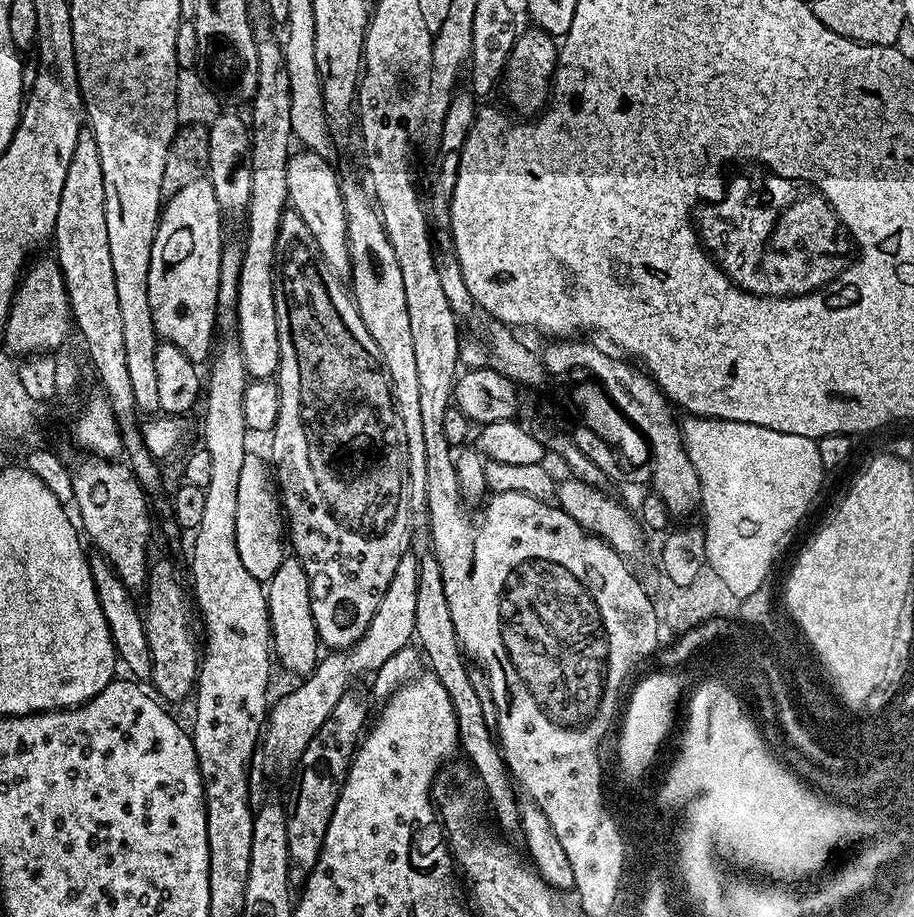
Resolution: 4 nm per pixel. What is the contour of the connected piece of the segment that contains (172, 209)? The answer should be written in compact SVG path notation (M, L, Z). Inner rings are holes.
M206 178L187 183L173 196L167 197L157 226L153 249L150 252L149 302L150 314L161 341L178 346L193 364L203 365L203 360L213 351L212 332L217 331L216 303L218 302L219 260L226 247L224 232L220 229L222 213L214 186Z

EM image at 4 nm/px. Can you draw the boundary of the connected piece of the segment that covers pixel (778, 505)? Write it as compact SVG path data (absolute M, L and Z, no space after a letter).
M685 415L679 421L680 434L684 438L684 449L688 451L690 462L694 462L694 470L700 479L700 503L704 522L702 529L705 536L705 561L707 567L725 583L727 589L734 597L746 597L753 594L760 586L769 579L768 571L776 560L776 547L784 540L784 535L803 518L812 504L812 499L820 492L820 483L826 479L826 473L822 466L822 458L818 454L818 443L810 438L802 438L798 434L782 434L778 430L770 430L766 426L754 426L746 422L734 422L733 420L708 420L704 416Z

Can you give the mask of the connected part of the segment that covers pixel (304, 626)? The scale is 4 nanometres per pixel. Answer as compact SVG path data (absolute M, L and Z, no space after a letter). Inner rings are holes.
M285 555L284 561L274 570L271 580L267 581L266 591L268 594L268 617L272 627L272 650L275 659L288 672L293 672L297 678L304 678L316 668L318 653L322 645L320 639L316 636L316 627L314 626L314 614L310 610L310 590L308 589L308 579L306 570L302 570L302 562L298 562L295 555Z

